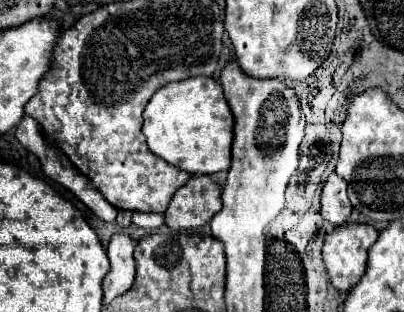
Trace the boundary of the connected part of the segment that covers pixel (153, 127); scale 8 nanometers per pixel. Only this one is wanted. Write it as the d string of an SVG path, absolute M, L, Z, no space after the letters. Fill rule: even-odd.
M188 78L180 82L172 82L162 86L146 104L144 108L144 124L142 124L142 134L146 136L148 148L164 158L168 164L186 170L188 174L216 174L220 170L230 168L230 146L232 146L232 114L228 110L228 104L222 94L222 86L214 78Z

